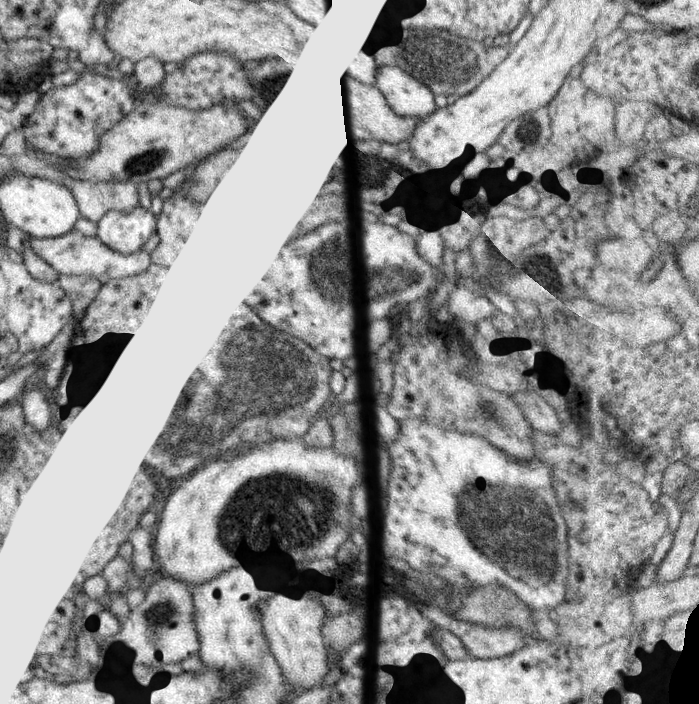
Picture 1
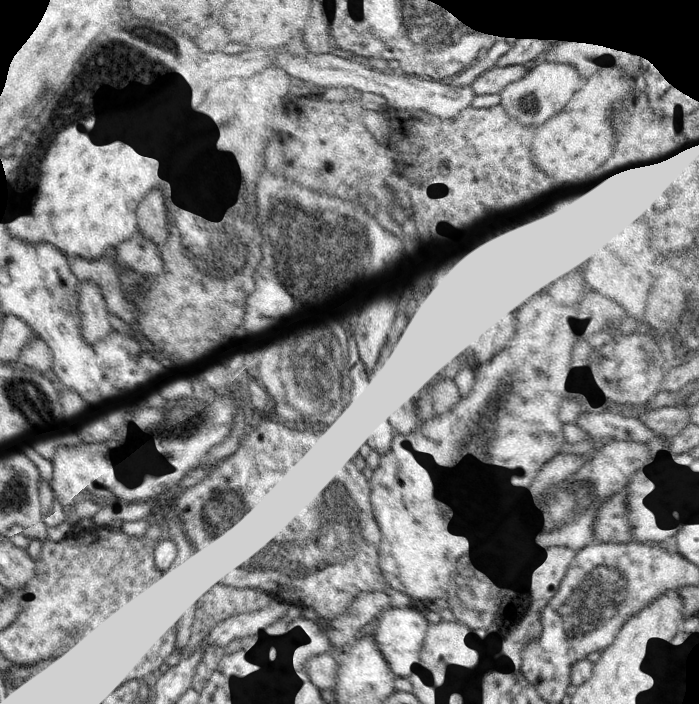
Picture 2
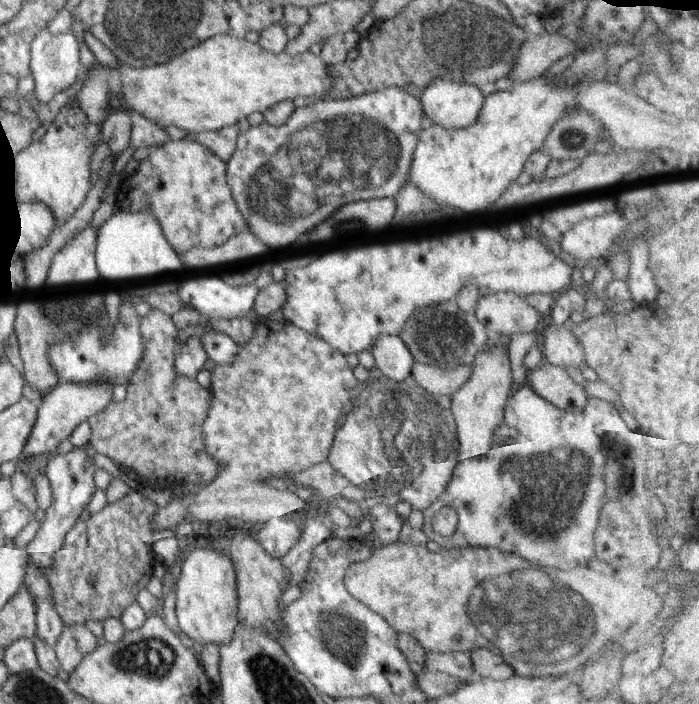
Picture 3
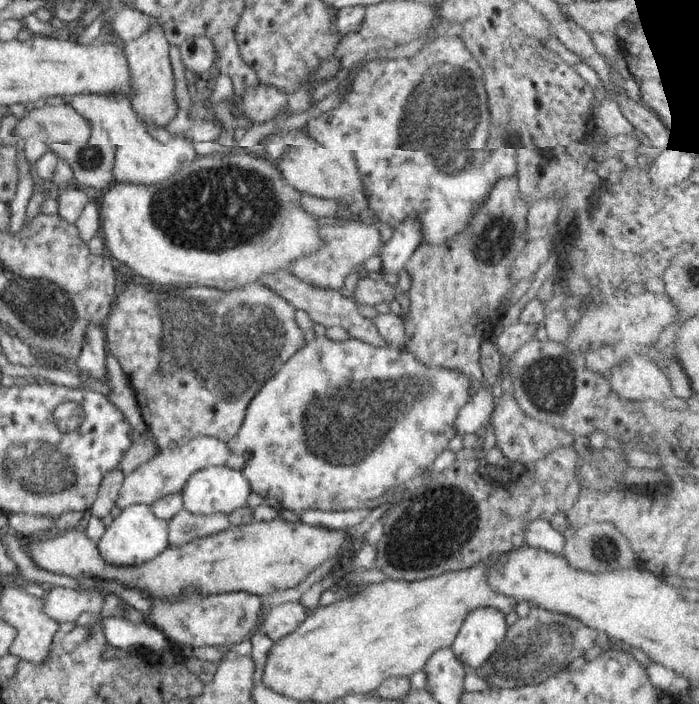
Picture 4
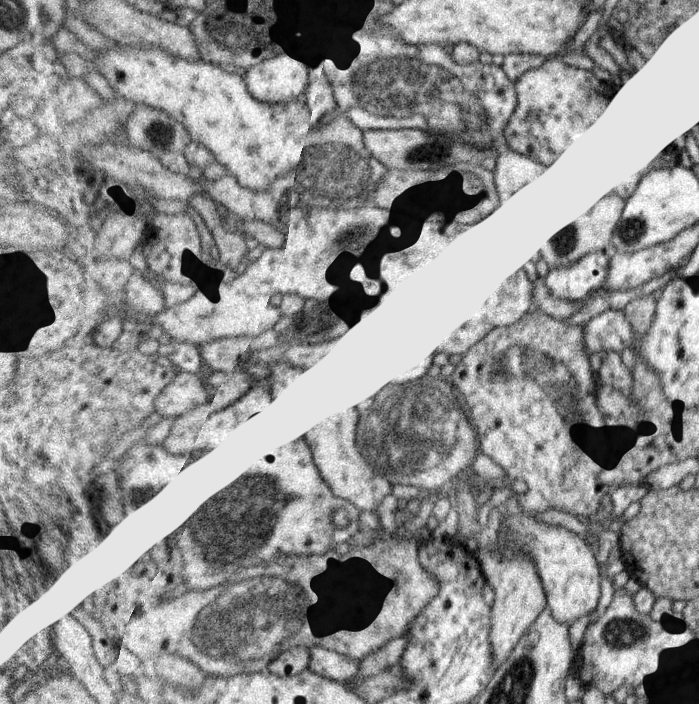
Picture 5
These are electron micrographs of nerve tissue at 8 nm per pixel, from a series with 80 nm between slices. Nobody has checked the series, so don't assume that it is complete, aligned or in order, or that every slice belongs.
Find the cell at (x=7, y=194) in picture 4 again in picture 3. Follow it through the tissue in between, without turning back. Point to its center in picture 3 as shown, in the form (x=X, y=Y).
(x=73, y=641)

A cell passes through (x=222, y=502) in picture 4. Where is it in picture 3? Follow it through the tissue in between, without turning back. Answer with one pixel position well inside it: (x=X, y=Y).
(x=197, y=288)

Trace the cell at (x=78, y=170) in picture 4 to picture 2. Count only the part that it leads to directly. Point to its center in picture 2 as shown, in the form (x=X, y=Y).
(x=0, y=488)

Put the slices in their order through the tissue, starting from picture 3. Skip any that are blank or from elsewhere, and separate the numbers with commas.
3, 5, 2, 1, 4

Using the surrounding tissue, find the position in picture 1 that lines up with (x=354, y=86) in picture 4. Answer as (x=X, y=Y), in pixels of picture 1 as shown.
(x=449, y=587)

